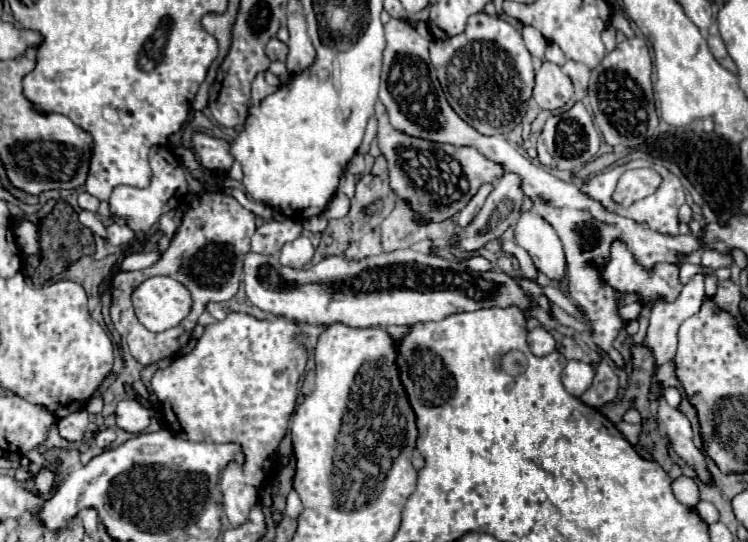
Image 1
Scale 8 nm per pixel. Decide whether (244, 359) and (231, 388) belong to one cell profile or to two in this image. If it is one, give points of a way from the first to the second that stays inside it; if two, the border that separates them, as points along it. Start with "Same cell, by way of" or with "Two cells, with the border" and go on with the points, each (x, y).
Same cell, by way of (231, 373)

